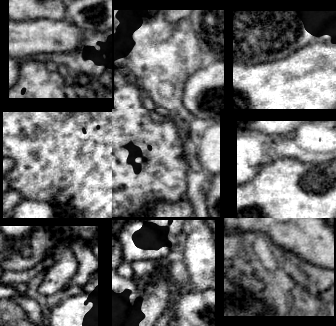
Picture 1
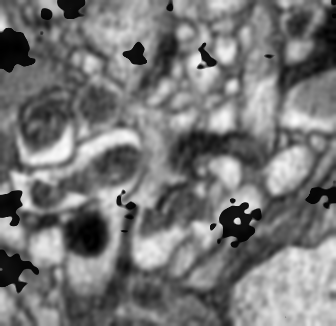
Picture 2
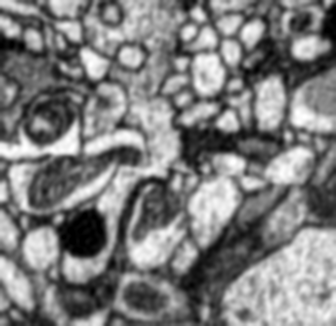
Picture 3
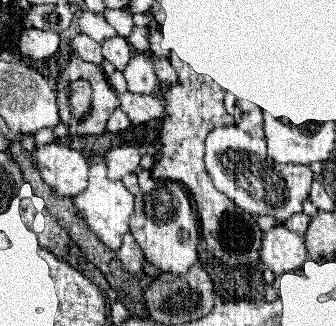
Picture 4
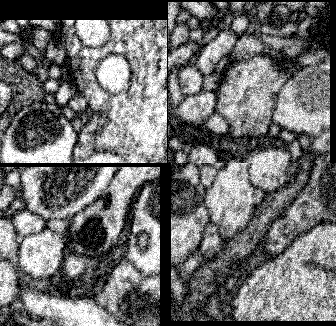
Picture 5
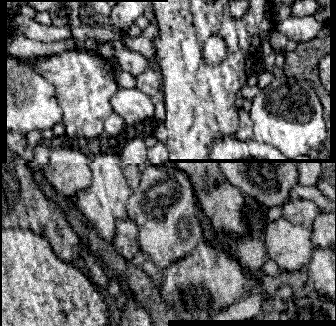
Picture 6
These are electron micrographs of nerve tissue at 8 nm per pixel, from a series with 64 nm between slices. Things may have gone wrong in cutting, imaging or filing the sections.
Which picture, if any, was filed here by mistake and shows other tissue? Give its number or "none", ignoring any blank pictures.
1

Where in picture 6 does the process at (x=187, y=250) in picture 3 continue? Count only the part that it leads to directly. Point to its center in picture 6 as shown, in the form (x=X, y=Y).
(x=126, y=241)

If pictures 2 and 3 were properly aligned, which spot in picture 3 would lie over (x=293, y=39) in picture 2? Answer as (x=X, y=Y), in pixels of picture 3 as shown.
(x=297, y=38)

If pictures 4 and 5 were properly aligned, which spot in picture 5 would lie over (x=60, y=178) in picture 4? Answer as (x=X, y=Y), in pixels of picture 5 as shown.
(x=278, y=173)

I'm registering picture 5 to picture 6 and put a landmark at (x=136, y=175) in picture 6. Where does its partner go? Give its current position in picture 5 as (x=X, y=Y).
(x=203, y=171)

